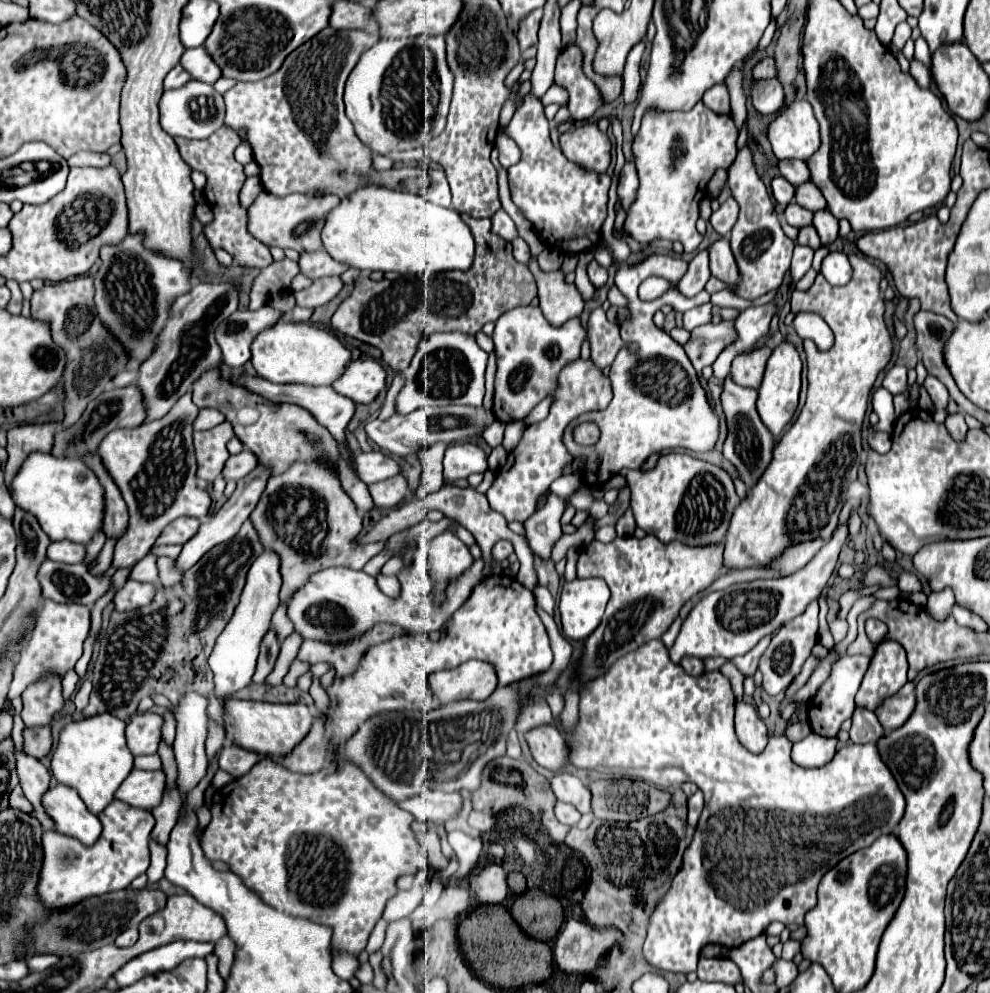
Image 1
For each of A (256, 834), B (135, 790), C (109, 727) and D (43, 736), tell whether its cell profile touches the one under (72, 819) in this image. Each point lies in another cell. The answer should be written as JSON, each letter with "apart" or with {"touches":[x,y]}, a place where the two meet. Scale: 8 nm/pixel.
{"A":"apart","B":"apart","C":{"touches":[80,798]},"D":"apart"}

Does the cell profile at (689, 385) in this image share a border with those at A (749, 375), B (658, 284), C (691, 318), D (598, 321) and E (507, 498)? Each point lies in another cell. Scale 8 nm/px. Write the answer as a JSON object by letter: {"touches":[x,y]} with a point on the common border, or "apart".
{"A":"apart","B":{"touches":[661,294]},"C":{"touches":[697,306]},"D":{"touches":[615,356]},"E":{"touches":[587,412]}}

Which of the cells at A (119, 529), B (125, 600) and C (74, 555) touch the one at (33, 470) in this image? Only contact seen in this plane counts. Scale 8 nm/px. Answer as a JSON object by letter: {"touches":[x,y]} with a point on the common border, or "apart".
{"A":{"touches":[102,486]},"B":"apart","C":{"touches":[70,540]}}

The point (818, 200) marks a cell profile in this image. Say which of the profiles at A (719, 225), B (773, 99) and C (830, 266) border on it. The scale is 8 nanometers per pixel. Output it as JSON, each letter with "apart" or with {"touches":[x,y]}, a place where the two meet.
{"A":"apart","B":"apart","C":"apart"}

